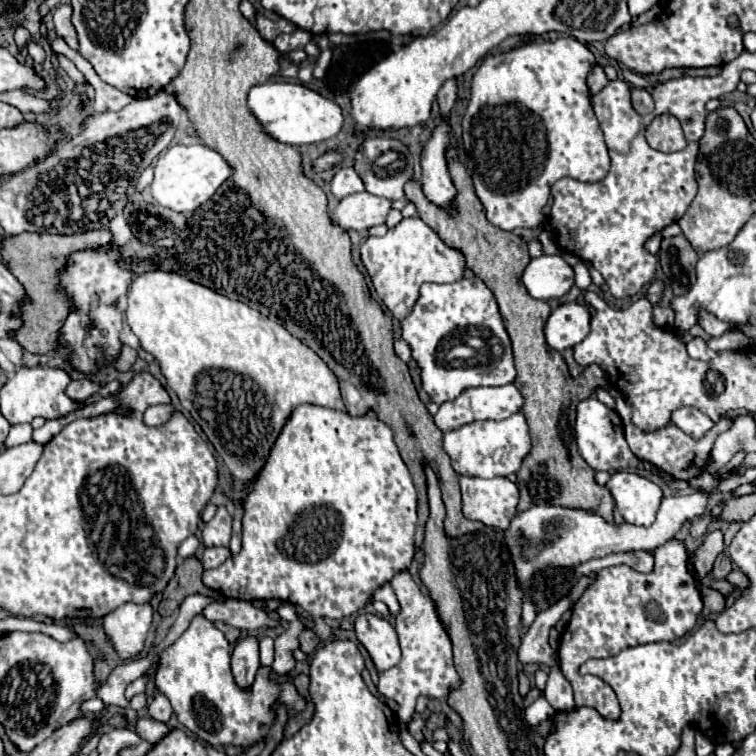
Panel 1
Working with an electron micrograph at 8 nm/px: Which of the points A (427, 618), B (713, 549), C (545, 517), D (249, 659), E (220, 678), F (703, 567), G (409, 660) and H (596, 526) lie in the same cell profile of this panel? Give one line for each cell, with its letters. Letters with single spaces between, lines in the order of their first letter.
A G
B F
C H
D
E

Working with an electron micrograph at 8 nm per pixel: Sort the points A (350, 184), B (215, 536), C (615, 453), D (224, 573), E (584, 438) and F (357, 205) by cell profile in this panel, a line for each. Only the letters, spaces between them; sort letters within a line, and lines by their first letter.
A
B
C E
D
F

